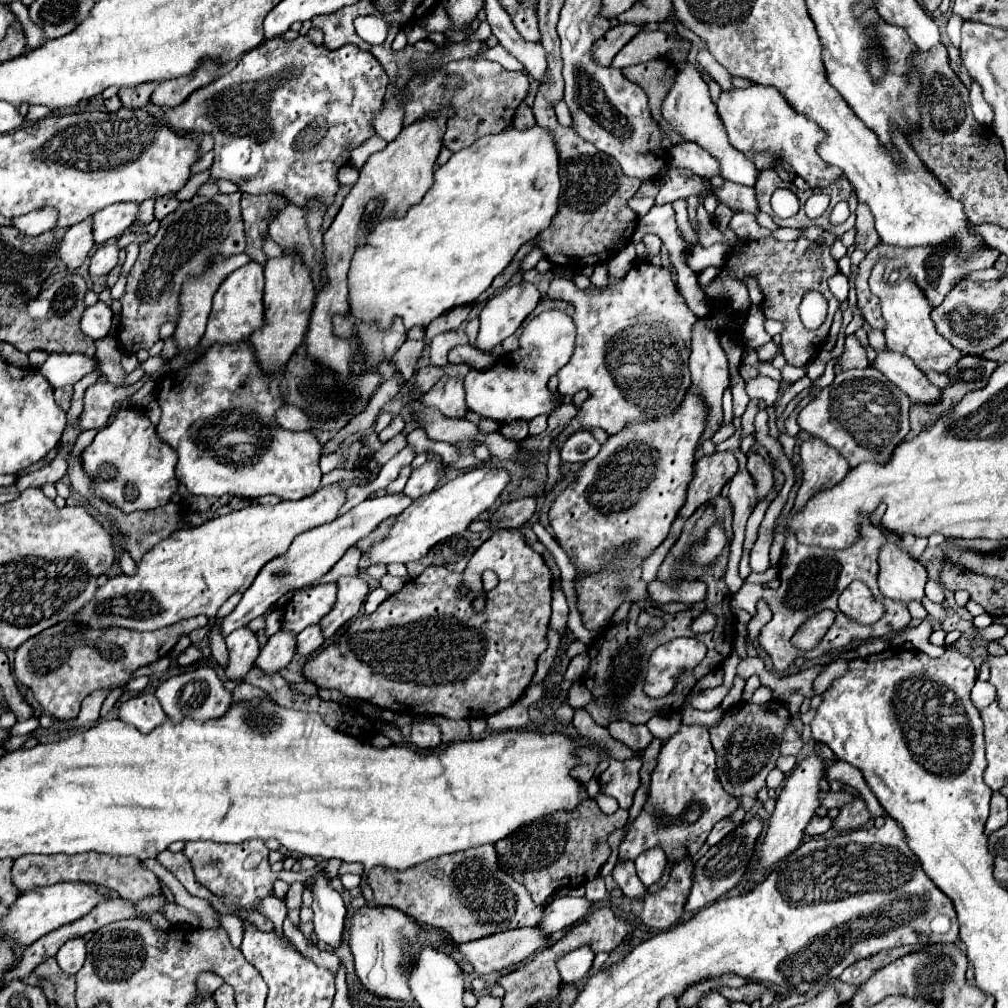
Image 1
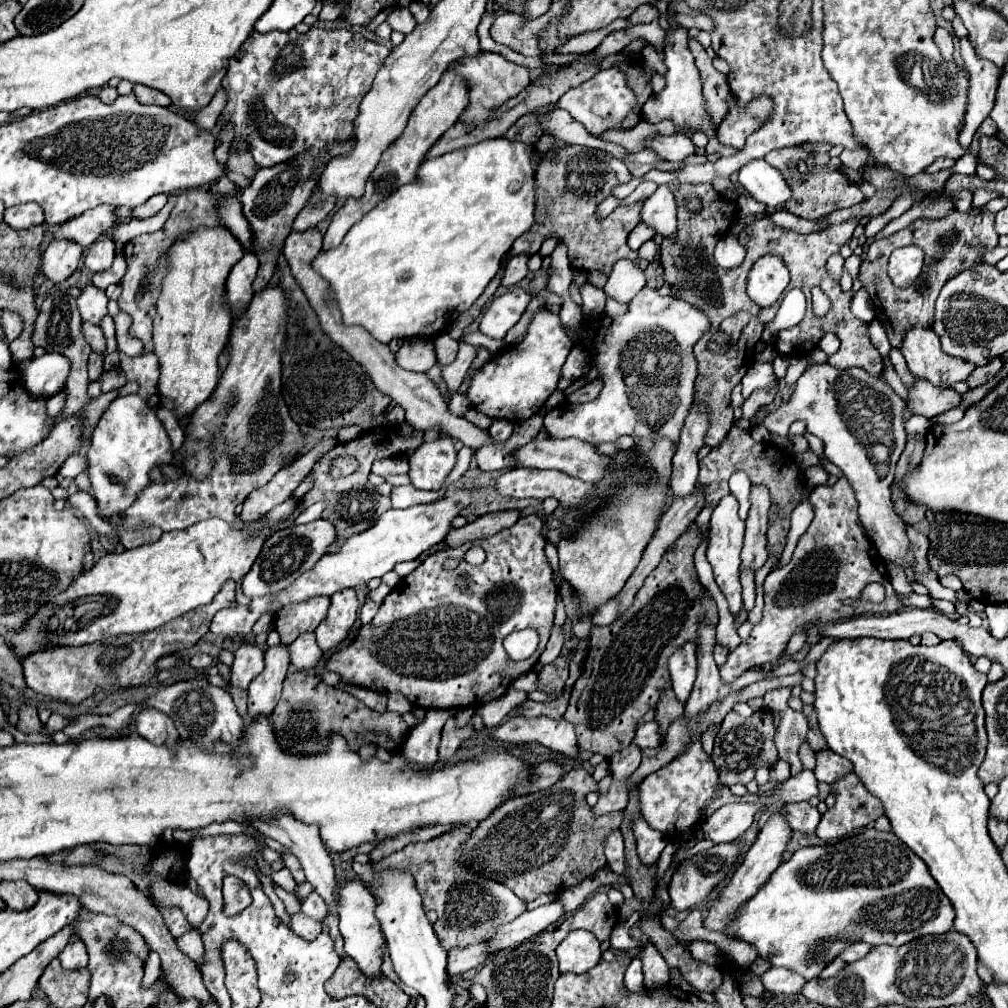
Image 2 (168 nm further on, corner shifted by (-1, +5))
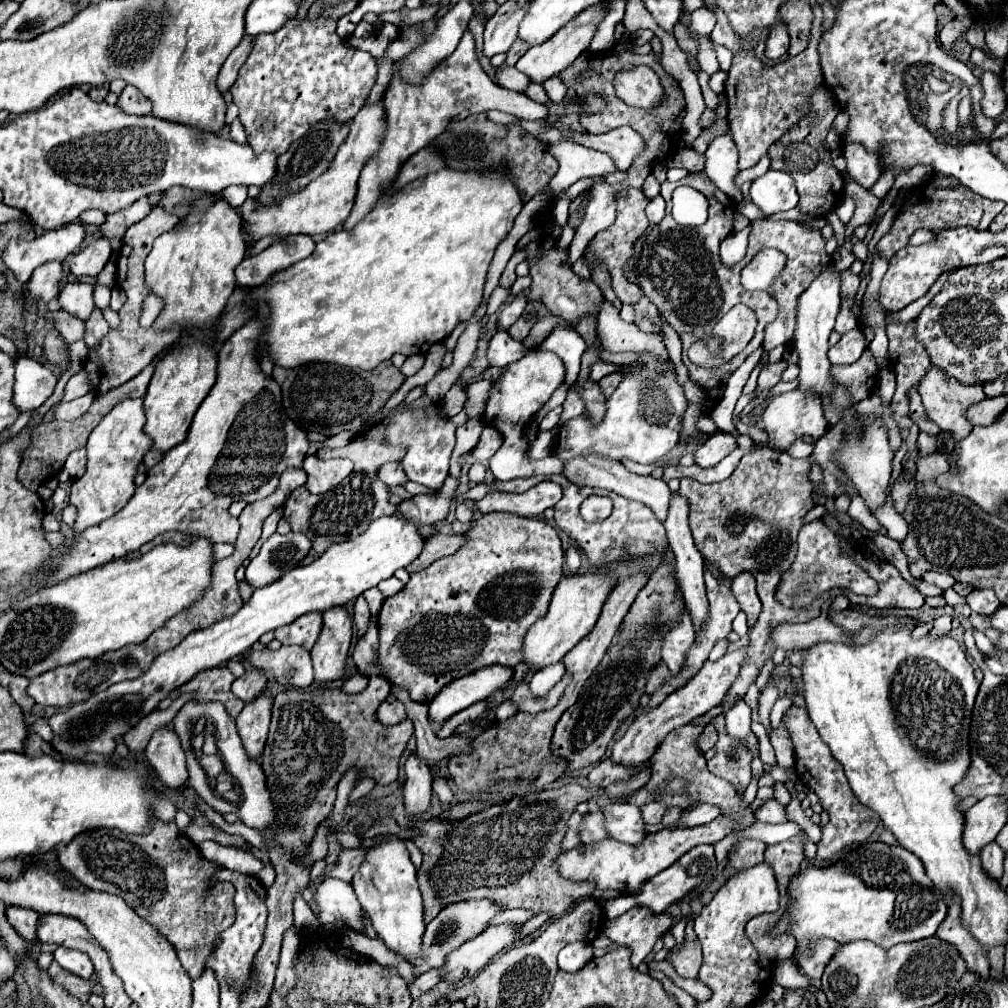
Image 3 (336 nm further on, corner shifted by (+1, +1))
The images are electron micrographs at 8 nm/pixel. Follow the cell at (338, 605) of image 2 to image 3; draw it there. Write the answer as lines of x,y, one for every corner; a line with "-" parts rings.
336,606
324,614
324,628
314,646
312,664
314,664
314,682
326,684
340,680
344,676
348,648
352,642
352,618
346,608

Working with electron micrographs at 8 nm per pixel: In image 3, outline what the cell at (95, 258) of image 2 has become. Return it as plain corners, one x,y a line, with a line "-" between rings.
106,238
92,240
86,248
76,252
70,260
70,272
76,276
98,276
112,254
110,242

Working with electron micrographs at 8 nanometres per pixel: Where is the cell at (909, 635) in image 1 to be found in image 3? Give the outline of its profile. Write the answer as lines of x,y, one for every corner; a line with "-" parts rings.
940,616
940,618
936,618
934,620
934,626
932,626
932,630
930,630
930,638
938,638
938,636
946,636
948,632
950,632
950,622
952,622
952,618
950,616

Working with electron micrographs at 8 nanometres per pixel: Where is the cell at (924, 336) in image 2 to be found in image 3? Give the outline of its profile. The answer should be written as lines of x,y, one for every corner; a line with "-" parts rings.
934,368
928,370
926,378
920,382
918,392
922,396
922,402
924,402
928,418
932,422
936,422
942,432
952,434
952,438
954,438
956,444
960,440
964,440
970,434
970,430
972,430
972,424
966,418
966,410
972,404
982,402
986,398
984,392
982,392
982,386
962,386
960,382
954,382
954,378
946,378
946,374
942,374
940,370
934,370

